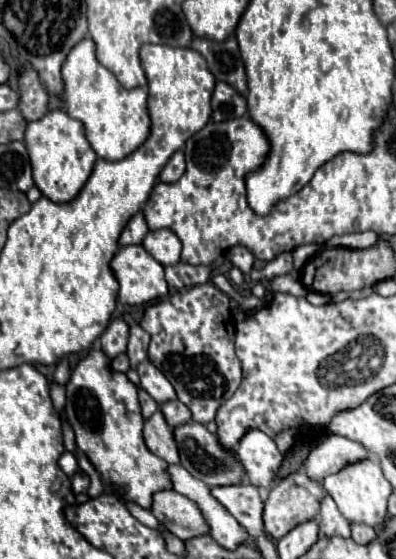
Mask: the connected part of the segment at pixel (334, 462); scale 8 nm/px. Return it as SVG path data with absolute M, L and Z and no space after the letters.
M329 434L309 452L303 464L303 472L311 480L323 480L325 476L343 468L343 464L351 464L363 458L367 458L367 452L361 444L355 444L353 440L347 440L343 436Z

